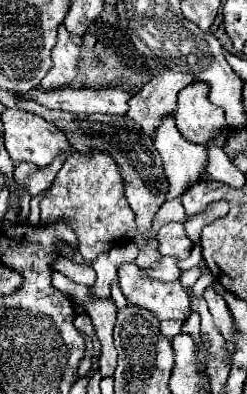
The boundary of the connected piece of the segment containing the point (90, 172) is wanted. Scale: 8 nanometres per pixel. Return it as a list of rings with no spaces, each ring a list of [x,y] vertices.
[[[101,149],[91,153],[77,151],[65,161],[41,201],[41,223],[53,223],[59,217],[75,229],[79,237],[79,253],[85,261],[93,261],[99,253],[131,241],[135,233],[135,213],[123,197],[119,165],[111,161],[109,153],[103,153]]]

